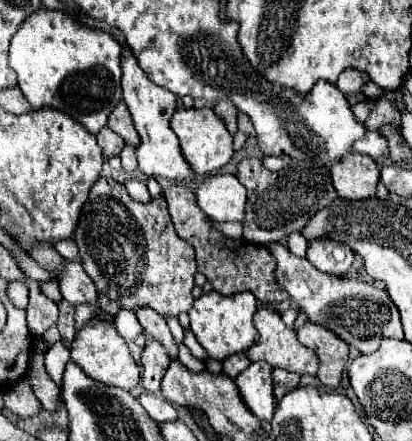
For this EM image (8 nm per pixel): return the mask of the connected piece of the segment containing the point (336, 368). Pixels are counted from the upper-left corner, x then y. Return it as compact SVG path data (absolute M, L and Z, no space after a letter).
M305 323L303 327L299 327L297 339L317 353L321 361L317 377L321 379L321 383L327 387L337 387L347 363L349 345L333 331L327 331L325 327L315 323Z

